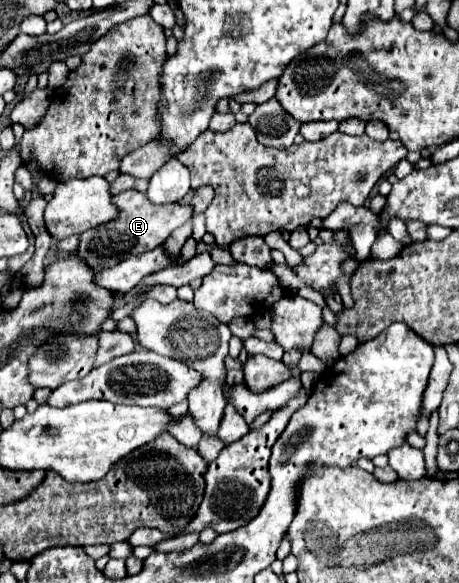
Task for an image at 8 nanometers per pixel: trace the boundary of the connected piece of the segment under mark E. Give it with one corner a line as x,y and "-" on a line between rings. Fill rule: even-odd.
136,190
120,192
112,198
116,208
120,208
116,220
110,220
108,224
102,224
98,228
92,228
88,232
88,240
84,240
84,234
80,236
80,244
76,250
76,256
84,260
92,270
104,270
116,266
124,256
130,254
142,254
156,246
160,246
172,230
182,226
186,220
192,218
192,206
180,206
180,204
152,204
146,194

